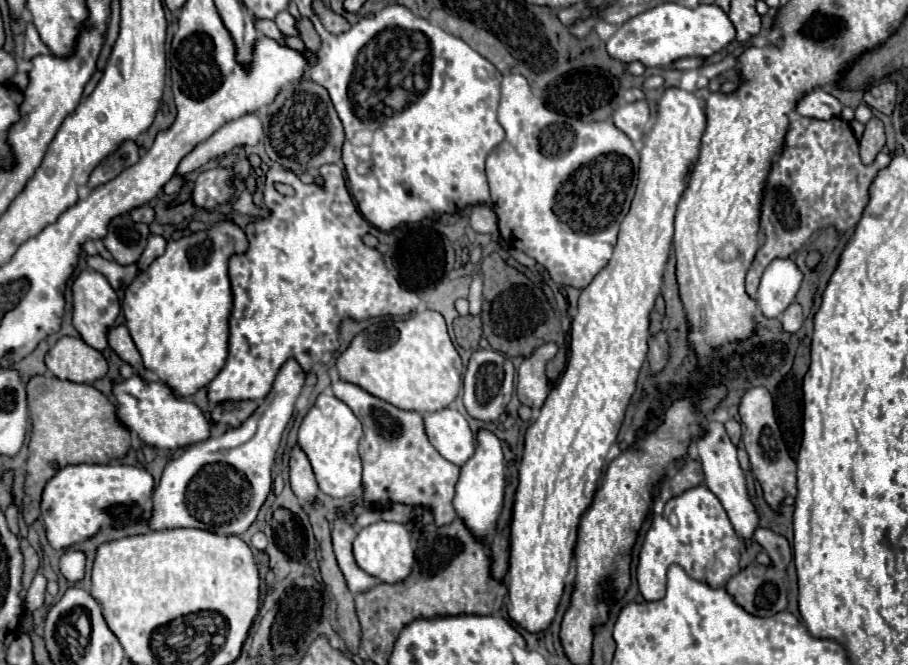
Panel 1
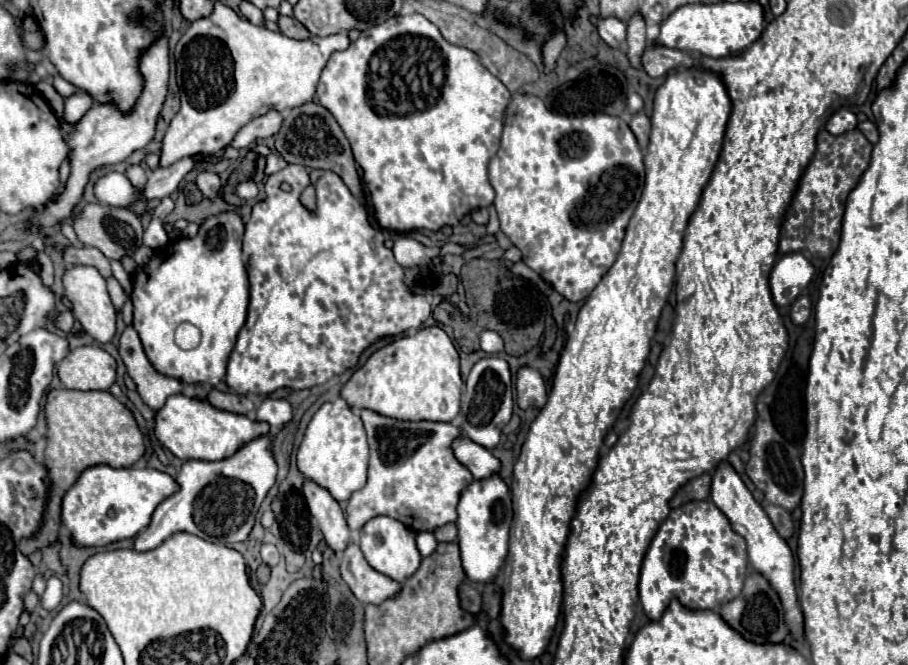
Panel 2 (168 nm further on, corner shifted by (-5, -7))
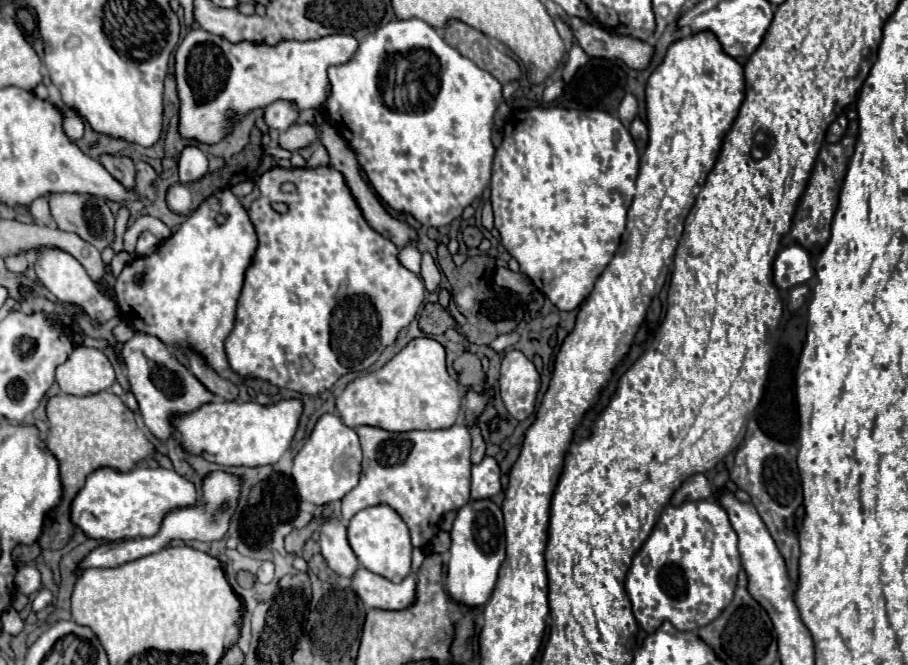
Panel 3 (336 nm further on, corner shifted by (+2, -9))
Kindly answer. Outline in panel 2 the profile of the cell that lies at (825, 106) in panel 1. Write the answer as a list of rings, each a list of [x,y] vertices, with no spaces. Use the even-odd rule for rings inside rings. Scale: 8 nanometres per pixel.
[[[839,109],[835,111],[827,123],[825,123],[825,129],[831,133],[831,135],[841,135],[845,131],[851,131],[857,127],[857,117],[849,111],[849,109]]]

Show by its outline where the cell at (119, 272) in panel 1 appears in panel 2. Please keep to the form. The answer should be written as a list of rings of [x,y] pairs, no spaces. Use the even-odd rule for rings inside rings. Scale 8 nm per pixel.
[[[69,247],[69,249],[65,249],[65,261],[69,265],[91,265],[91,267],[97,267],[97,271],[105,279],[111,277],[109,259],[99,249],[93,249],[93,247]]]

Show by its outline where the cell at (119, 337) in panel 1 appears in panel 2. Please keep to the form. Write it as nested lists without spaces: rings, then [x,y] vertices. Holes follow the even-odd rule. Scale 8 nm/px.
[[[125,327],[125,331],[121,333],[119,355],[127,367],[129,377],[135,381],[141,399],[153,411],[161,409],[169,395],[181,391],[181,381],[177,381],[173,377],[165,377],[153,369],[153,365],[149,363],[145,351],[141,347],[139,335],[133,327]]]

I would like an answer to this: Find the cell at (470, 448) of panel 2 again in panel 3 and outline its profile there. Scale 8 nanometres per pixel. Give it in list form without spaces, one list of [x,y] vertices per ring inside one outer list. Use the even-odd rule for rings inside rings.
[[[484,457],[472,467],[472,499],[490,499],[500,493],[500,467],[496,459]]]

